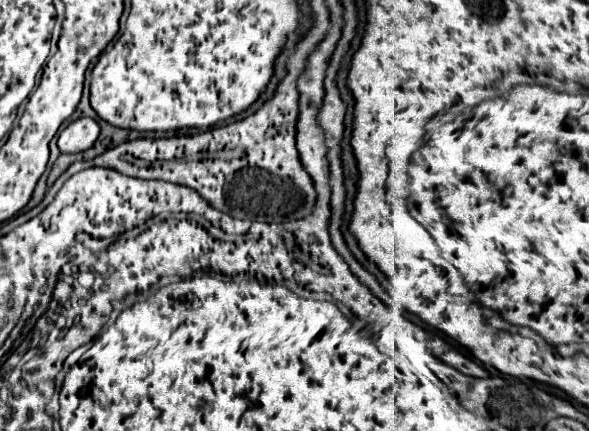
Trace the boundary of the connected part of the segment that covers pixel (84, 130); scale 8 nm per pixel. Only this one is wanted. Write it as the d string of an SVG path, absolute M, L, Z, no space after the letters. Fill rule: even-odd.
M77 118L59 134L57 146L63 154L85 152L95 144L97 136L99 136L99 124L93 118Z

